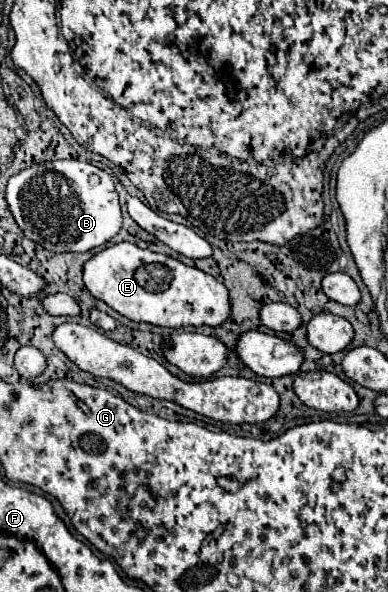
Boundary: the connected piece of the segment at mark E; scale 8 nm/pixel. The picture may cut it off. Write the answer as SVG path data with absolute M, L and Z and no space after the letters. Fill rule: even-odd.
M116 243L88 259L84 283L96 299L132 321L176 329L188 325L218 327L230 317L228 289L220 281L170 255L146 251L132 243Z

